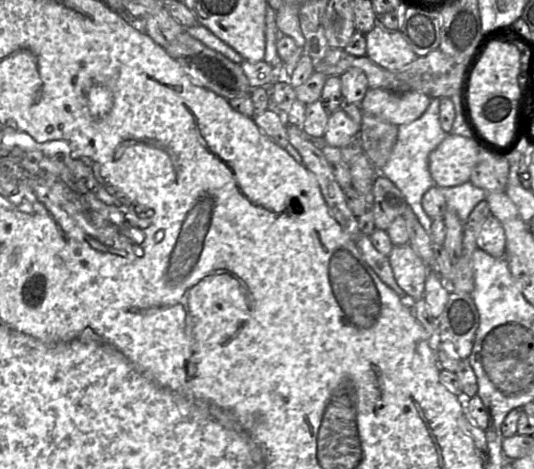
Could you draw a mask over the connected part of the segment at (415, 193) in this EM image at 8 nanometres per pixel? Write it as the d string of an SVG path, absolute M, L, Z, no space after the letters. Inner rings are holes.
M432 98L428 108L420 117L414 121L398 126L397 140L392 149L390 158L386 165L378 171L379 174L391 180L402 192L407 204L428 233L431 228L432 219L426 214L422 207L422 197L429 188L435 185L429 171L429 155L447 134L440 125L439 104L440 98Z

